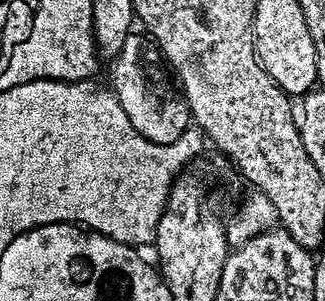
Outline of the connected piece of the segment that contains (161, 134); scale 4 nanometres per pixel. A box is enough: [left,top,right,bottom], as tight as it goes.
[108,33,191,145]

